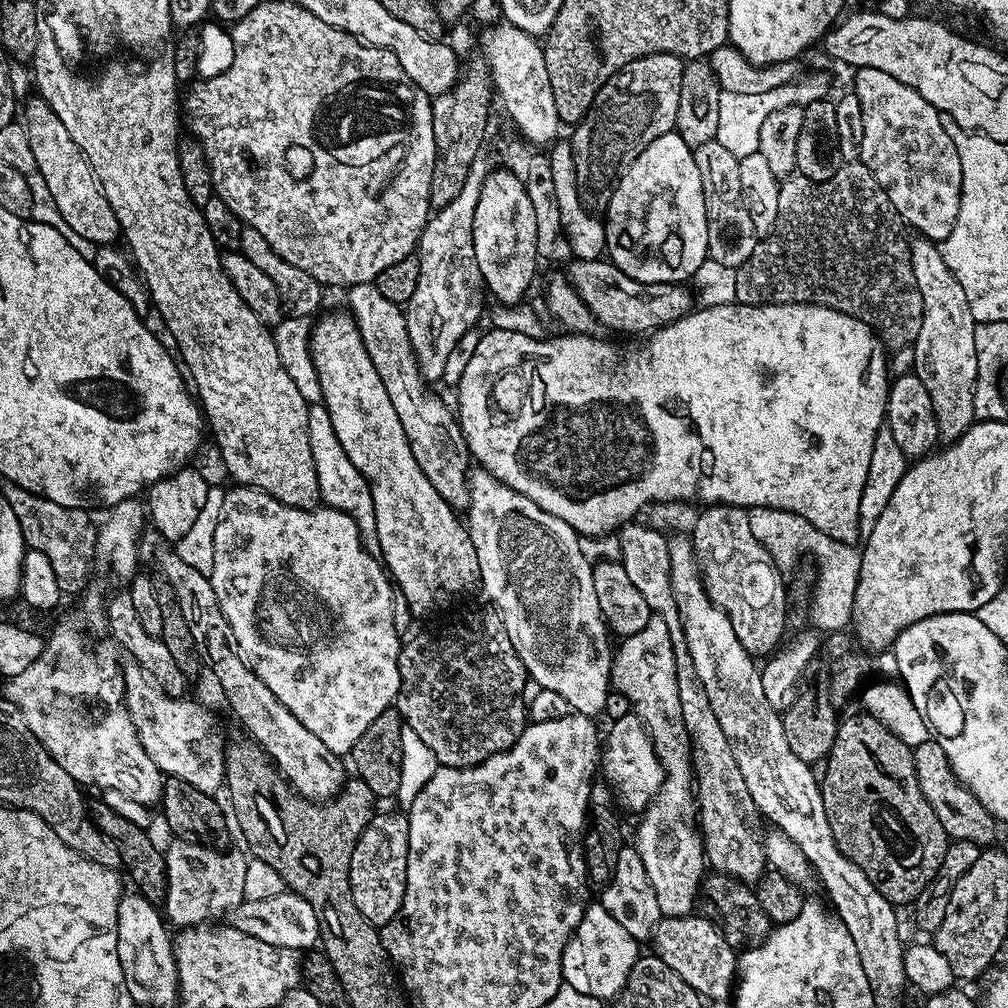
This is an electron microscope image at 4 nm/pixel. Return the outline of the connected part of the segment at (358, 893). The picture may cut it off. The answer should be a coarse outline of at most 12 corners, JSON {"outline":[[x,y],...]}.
{"outline":[[373,815],[354,846],[348,893],[371,924],[400,912],[408,817]]}

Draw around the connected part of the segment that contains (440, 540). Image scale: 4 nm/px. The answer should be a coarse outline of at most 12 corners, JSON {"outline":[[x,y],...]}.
{"outline":[[352,313],[313,323],[334,434],[413,614],[477,591],[457,509],[414,462]]}

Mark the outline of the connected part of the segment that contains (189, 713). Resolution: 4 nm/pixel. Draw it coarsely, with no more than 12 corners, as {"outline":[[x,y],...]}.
{"outline":[[135,662],[124,706],[154,766],[198,790],[225,787],[226,739],[189,698]]}

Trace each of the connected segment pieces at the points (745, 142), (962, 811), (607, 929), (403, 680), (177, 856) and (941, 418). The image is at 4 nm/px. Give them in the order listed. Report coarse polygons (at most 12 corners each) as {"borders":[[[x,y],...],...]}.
{"borders":[[[822,73],[766,94],[721,92],[718,134],[730,154],[758,150],[762,122],[829,95]],[[929,738],[914,772],[949,841],[996,841],[998,821]],[[592,902],[562,954],[563,983],[605,1002],[641,945]],[[468,612],[400,650],[395,709],[440,766],[526,727],[500,615]],[[196,838],[163,849],[169,925],[244,903],[249,857]],[[911,241],[922,330],[914,375],[940,440],[972,424],[970,302],[933,241]]]}

